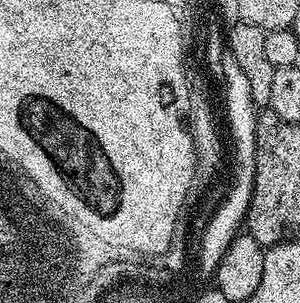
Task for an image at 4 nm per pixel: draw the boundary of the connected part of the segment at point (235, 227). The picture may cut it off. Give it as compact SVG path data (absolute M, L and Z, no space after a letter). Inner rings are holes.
M228 54L222 55L220 62L223 68L223 86L225 86L225 120L229 123L229 136L233 139L233 166L231 172L237 178L233 184L233 192L229 192L229 200L225 200L225 208L217 212L217 220L209 224L209 236L205 236L205 252L201 252L201 268L203 268L203 254L227 254L231 242L242 231L245 215L251 202L253 187L249 184L249 176L255 178L255 150L257 149L257 118L258 105L251 98L251 89L239 62ZM213 244L219 244L219 250Z

